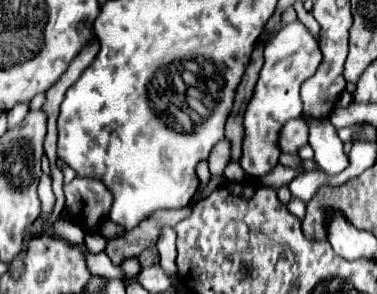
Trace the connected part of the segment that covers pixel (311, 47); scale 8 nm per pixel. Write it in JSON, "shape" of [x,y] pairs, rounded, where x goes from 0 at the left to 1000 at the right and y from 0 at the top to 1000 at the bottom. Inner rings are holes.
{"shape":[[[764,78],[743,99],[700,160],[700,228],[690,241],[690,269],[674,296],[674,323],[658,344],[647,384],[647,480],[642,480],[642,534],[637,568],[668,602],[700,602],[737,561],[743,493],[737,466],[764,405],[801,391],[796,344],[796,289],[828,262],[854,207],[854,180],[844,167],[838,133],[817,112],[817,99],[790,78]]]}

